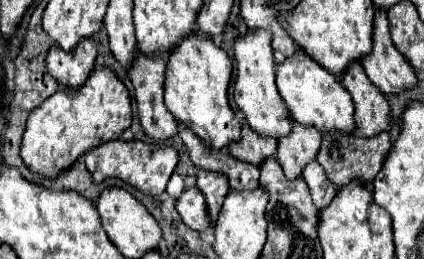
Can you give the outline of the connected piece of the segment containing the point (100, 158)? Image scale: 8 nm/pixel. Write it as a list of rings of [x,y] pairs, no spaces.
[[[110,140],[86,152],[86,168],[92,172],[92,180],[100,182],[106,176],[122,178],[124,182],[132,184],[140,192],[148,196],[158,196],[164,192],[176,164],[178,164],[178,150],[174,146],[156,146],[142,140]]]

